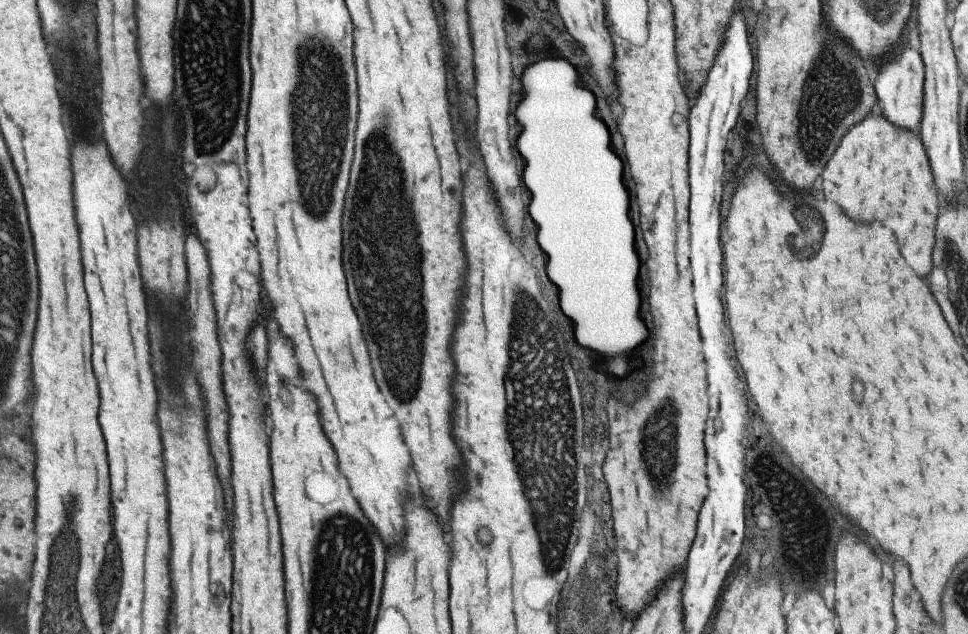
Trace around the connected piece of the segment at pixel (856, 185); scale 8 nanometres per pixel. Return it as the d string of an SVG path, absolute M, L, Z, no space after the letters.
M875 110L843 134L822 172L825 198L839 204L851 220L867 222L867 218L877 218L887 224L913 272L917 276L929 272L939 197L918 134L889 124Z

